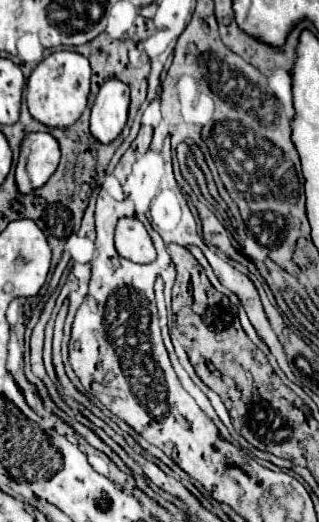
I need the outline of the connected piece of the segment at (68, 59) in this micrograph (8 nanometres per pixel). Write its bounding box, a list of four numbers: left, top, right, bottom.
[27,52,91,128]

